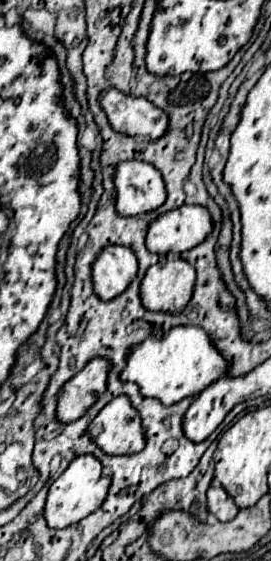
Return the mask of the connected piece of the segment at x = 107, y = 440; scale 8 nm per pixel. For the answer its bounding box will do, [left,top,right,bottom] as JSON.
[87,395,145,455]

